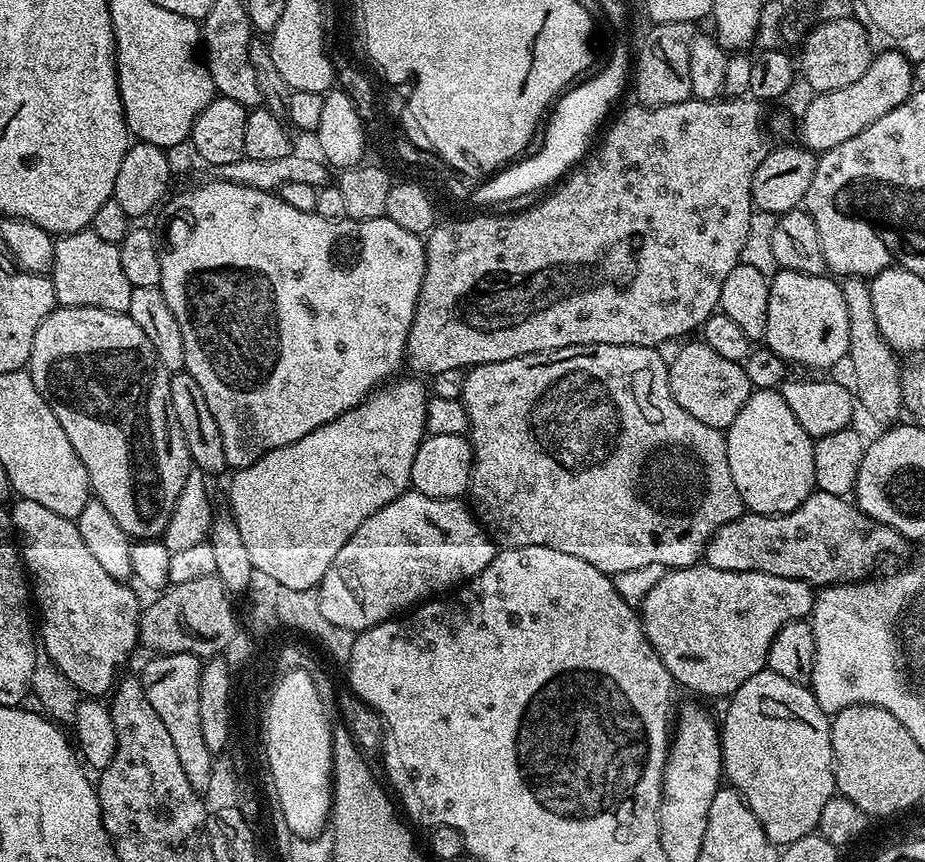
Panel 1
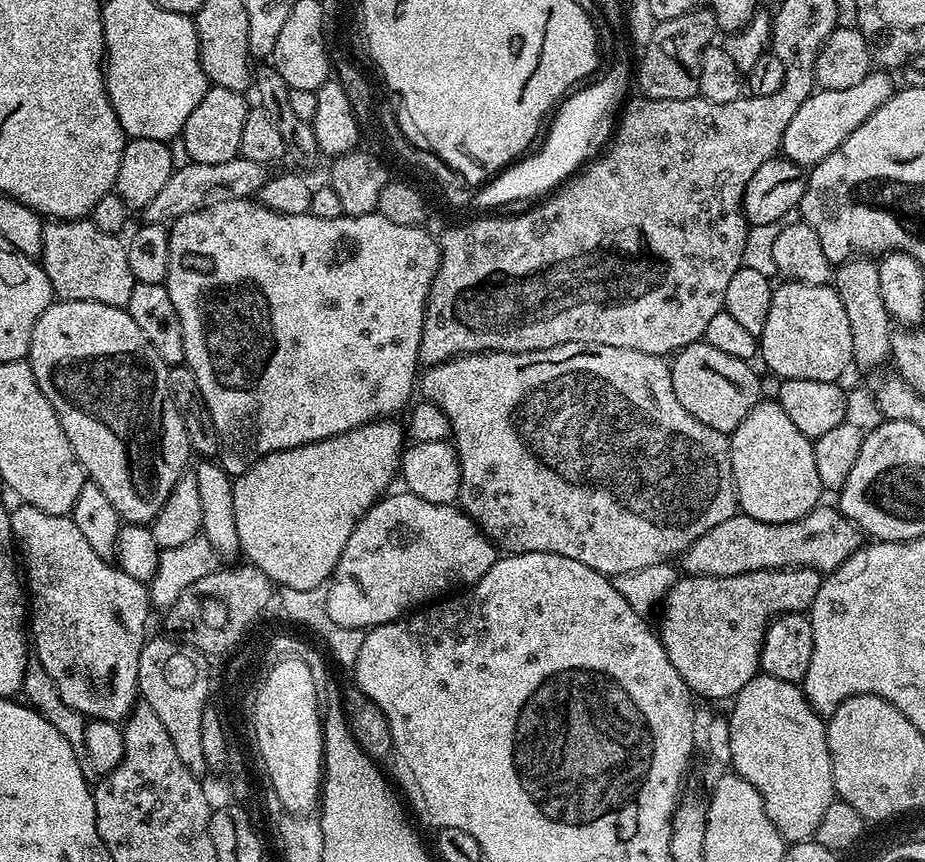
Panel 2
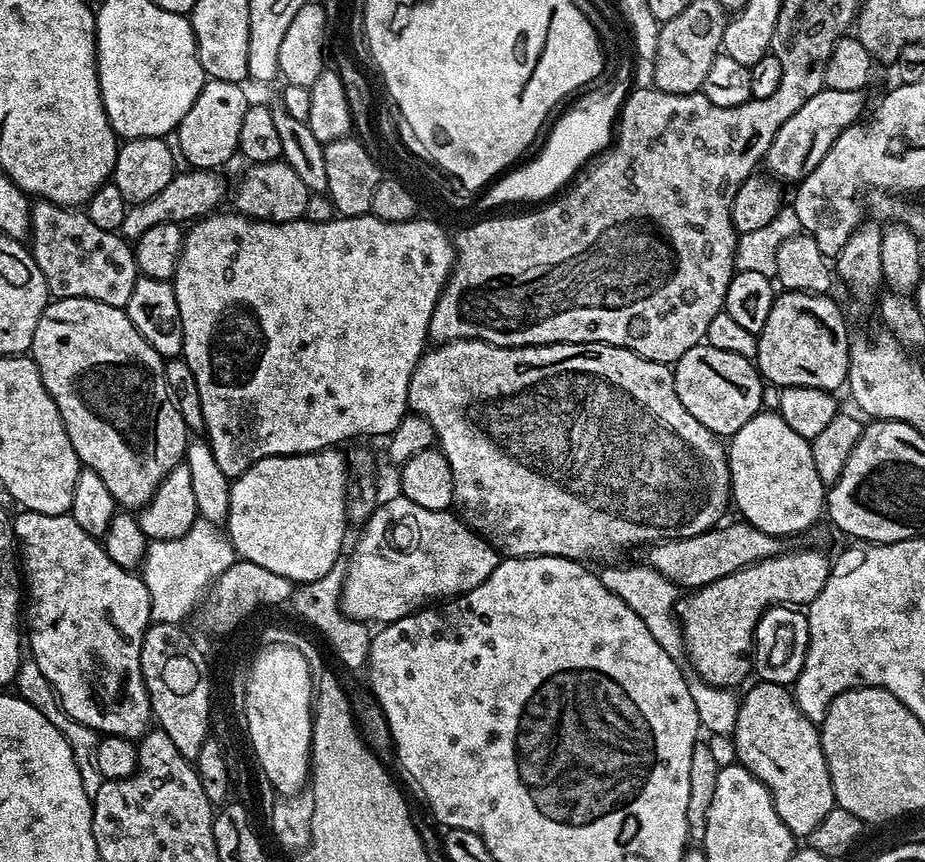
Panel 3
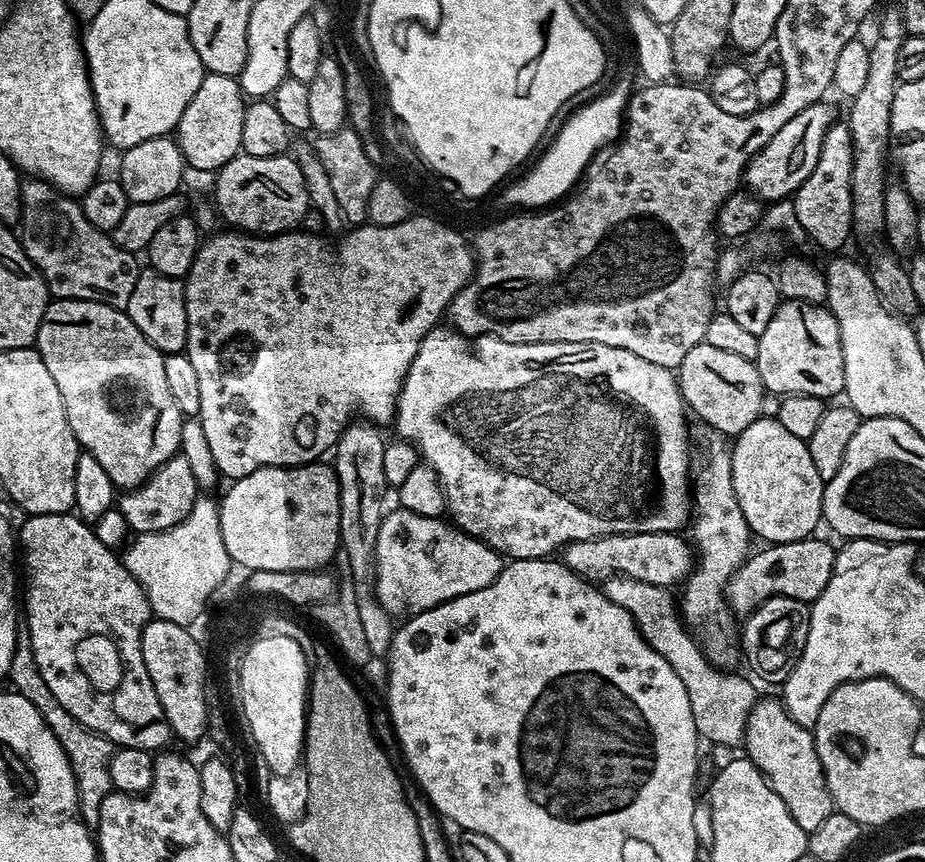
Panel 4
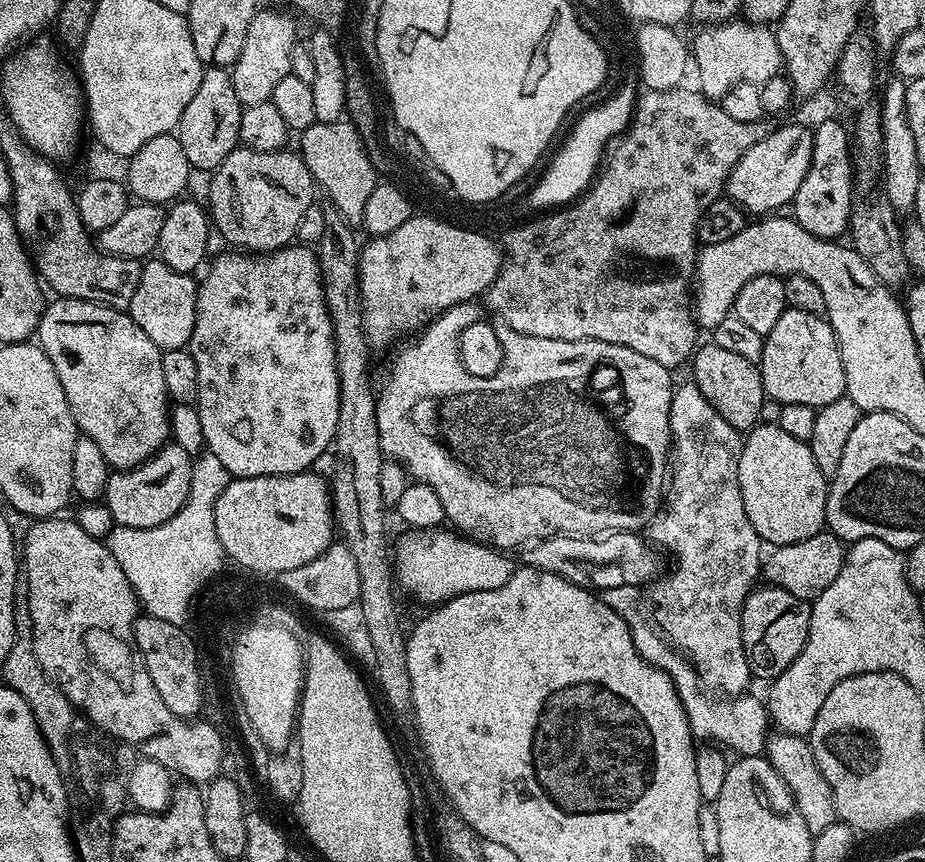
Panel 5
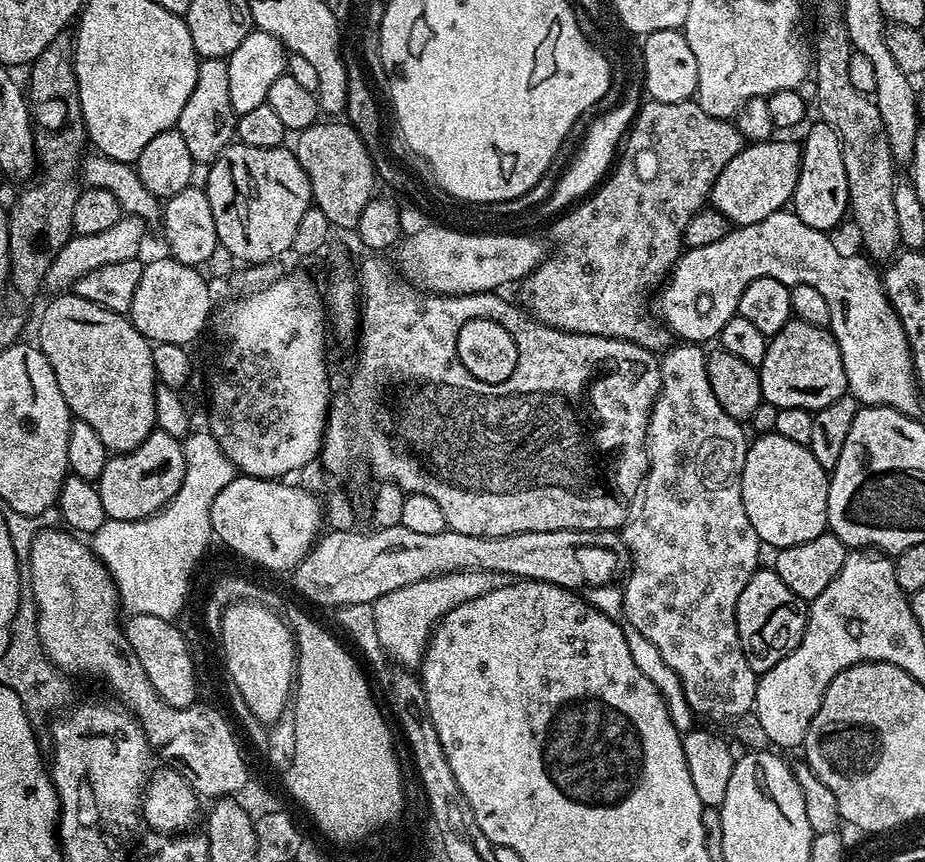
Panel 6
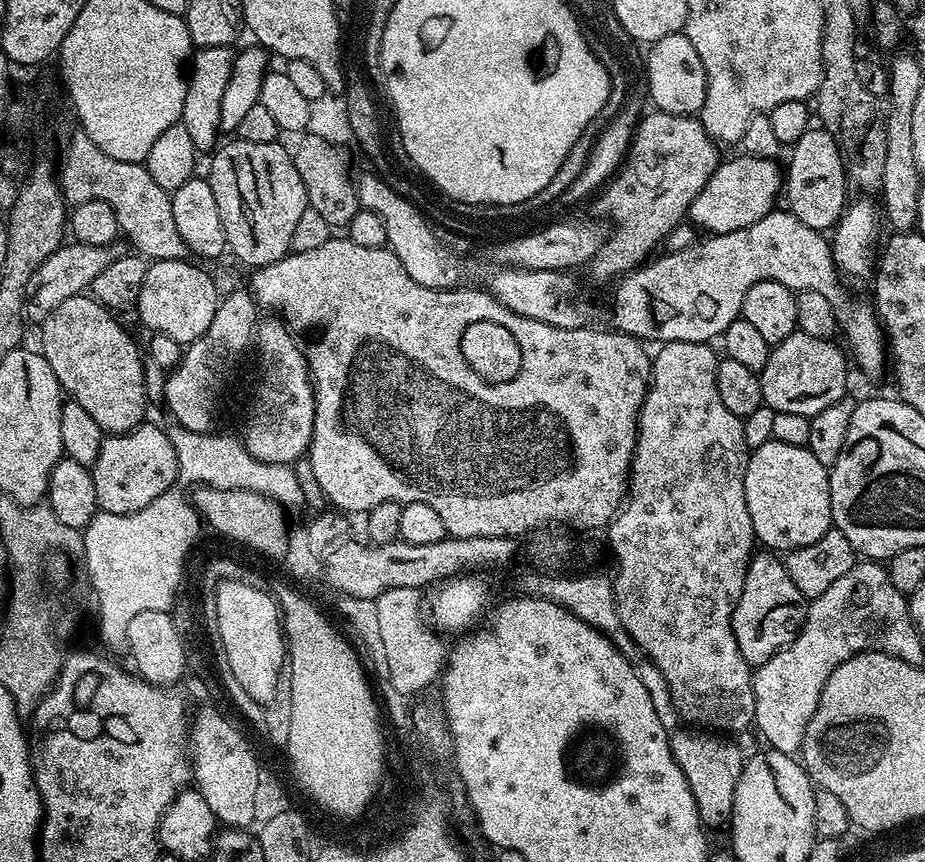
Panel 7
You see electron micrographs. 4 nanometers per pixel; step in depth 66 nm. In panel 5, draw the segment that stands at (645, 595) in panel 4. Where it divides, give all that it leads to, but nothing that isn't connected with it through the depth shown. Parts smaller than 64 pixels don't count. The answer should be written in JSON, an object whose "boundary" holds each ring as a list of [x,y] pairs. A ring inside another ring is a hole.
{"boundary":[[[614,586],[603,589],[602,599],[606,602],[606,606],[613,608],[626,622],[638,654],[642,654],[646,662],[665,672],[670,682],[674,684],[674,690],[678,692],[678,698],[686,710],[686,718],[693,737],[697,741],[711,742],[725,749],[733,748],[737,757],[761,755],[765,751],[770,735],[770,717],[765,701],[761,697],[759,700],[758,697],[752,696],[753,694],[717,698],[705,691],[687,656],[677,652],[658,631],[649,613],[647,616],[640,609],[640,594],[641,589],[634,586]]]}

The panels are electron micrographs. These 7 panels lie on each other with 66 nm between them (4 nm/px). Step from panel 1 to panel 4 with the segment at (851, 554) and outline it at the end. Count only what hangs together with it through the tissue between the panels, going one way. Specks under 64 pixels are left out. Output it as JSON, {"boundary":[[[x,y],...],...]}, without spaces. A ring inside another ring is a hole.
{"boundary":[[[619,532],[613,536],[596,536],[593,540],[579,540],[566,544],[562,549],[562,562],[586,580],[603,582],[610,576],[638,578],[640,582],[650,582],[659,588],[671,589],[672,584],[683,585],[694,567],[694,548],[683,535],[674,532]]]}

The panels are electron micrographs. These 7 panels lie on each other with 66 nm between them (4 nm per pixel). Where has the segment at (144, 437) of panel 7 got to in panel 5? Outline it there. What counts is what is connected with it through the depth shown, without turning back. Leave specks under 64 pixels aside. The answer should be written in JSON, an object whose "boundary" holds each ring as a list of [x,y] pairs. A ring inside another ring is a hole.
{"boundary":[[[167,443],[150,459],[137,468],[116,470],[109,475],[102,502],[110,510],[113,525],[122,528],[153,528],[170,522],[178,510],[188,501],[192,481],[193,453],[182,446]]]}

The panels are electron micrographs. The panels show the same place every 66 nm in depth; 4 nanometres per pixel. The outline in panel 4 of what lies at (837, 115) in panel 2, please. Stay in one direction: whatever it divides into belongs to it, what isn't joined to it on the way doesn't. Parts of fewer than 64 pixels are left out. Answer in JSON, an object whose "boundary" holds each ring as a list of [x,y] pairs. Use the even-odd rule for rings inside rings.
{"boundary":[[[821,102],[814,106],[806,106],[802,114],[794,114],[744,169],[743,183],[751,195],[764,202],[784,202],[795,197],[796,191],[810,178],[814,166],[818,166],[818,158],[822,154],[822,142],[830,130],[830,126],[837,123],[838,116],[828,102]]]}

